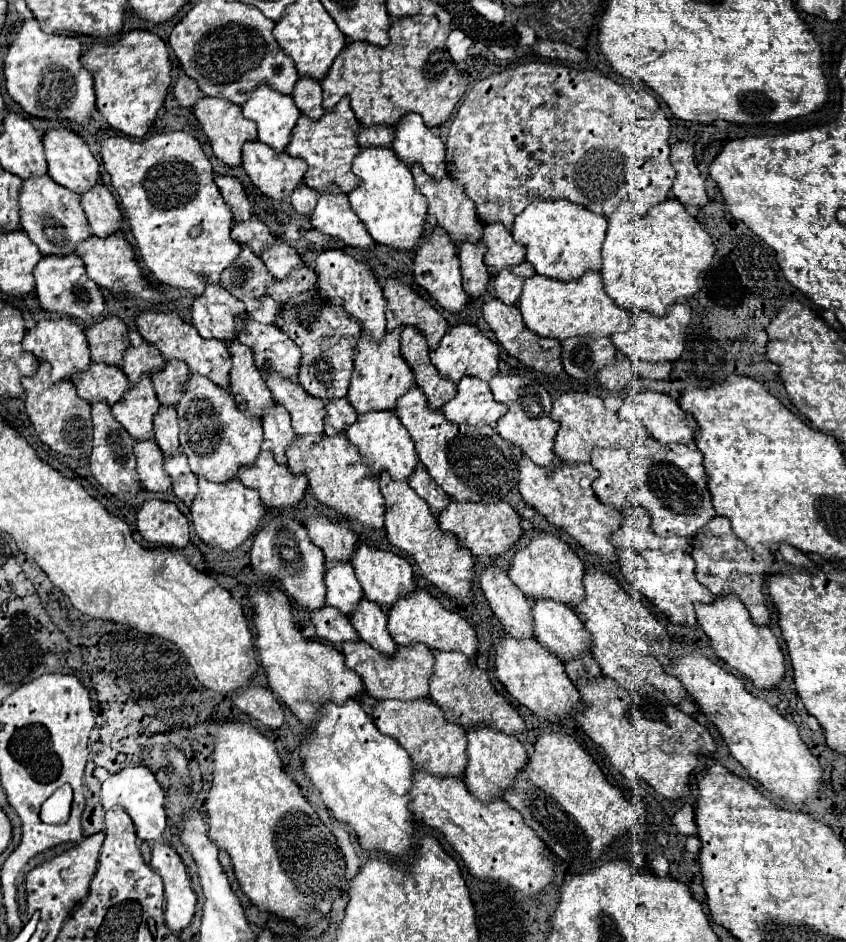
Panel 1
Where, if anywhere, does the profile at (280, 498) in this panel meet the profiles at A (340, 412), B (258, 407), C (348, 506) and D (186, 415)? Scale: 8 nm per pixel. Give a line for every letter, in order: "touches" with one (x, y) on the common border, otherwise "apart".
A: apart
B: apart
C: touches (298, 473)
D: touches (247, 466)

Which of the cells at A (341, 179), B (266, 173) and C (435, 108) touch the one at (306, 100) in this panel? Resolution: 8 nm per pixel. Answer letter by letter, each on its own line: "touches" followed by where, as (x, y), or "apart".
A: touches (312, 117)
B: apart
C: touches (322, 96)

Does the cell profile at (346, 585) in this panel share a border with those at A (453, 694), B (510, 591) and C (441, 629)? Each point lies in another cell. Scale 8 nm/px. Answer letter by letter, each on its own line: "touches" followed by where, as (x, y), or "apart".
A: apart
B: apart
C: apart

